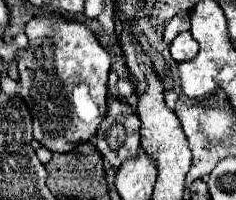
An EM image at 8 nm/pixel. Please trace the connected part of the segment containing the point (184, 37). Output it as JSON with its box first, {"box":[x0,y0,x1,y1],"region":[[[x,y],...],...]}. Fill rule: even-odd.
{"box":[169,32,199,62],"region":[[[181,32],[171,42],[169,50],[171,50],[171,56],[175,62],[183,62],[183,60],[193,60],[197,56],[199,44],[193,40],[193,36],[189,32]]]}

